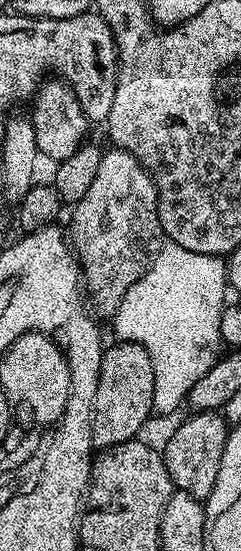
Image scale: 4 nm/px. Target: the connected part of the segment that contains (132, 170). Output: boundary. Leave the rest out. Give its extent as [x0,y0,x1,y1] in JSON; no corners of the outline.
[70,149,162,317]

